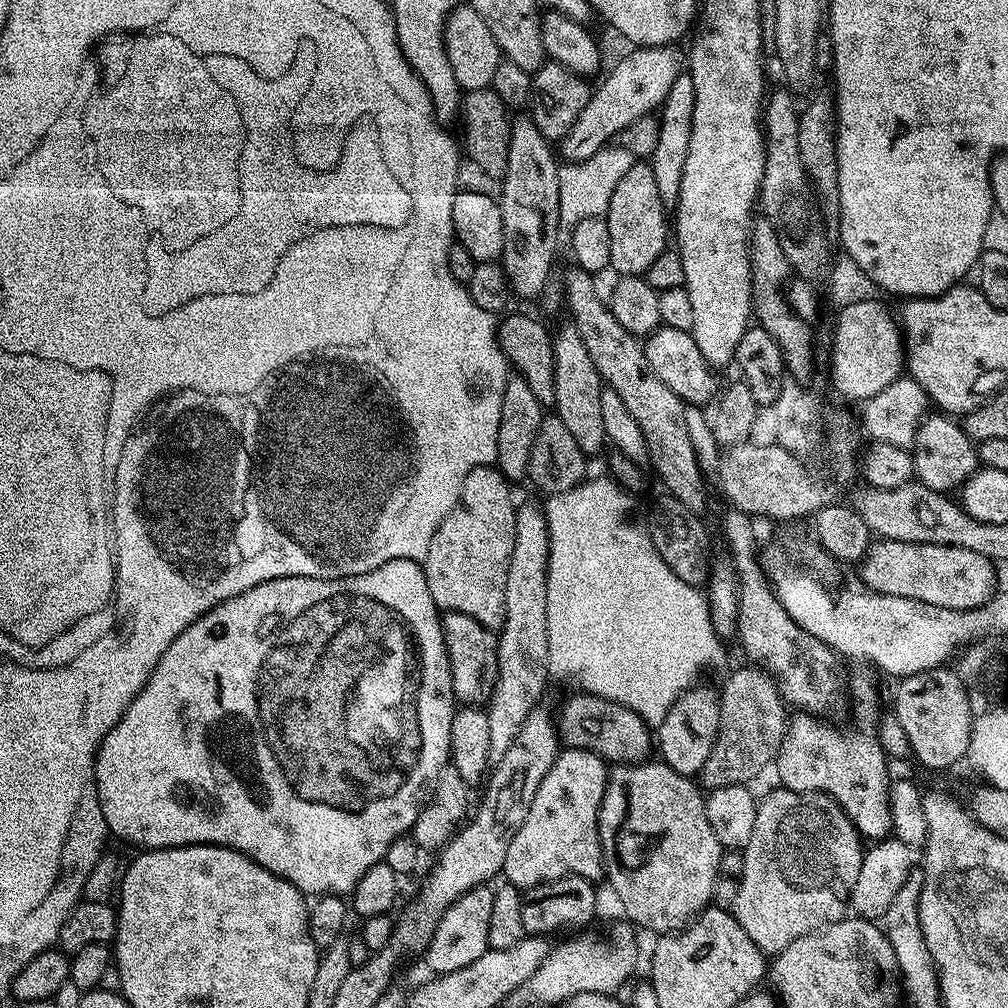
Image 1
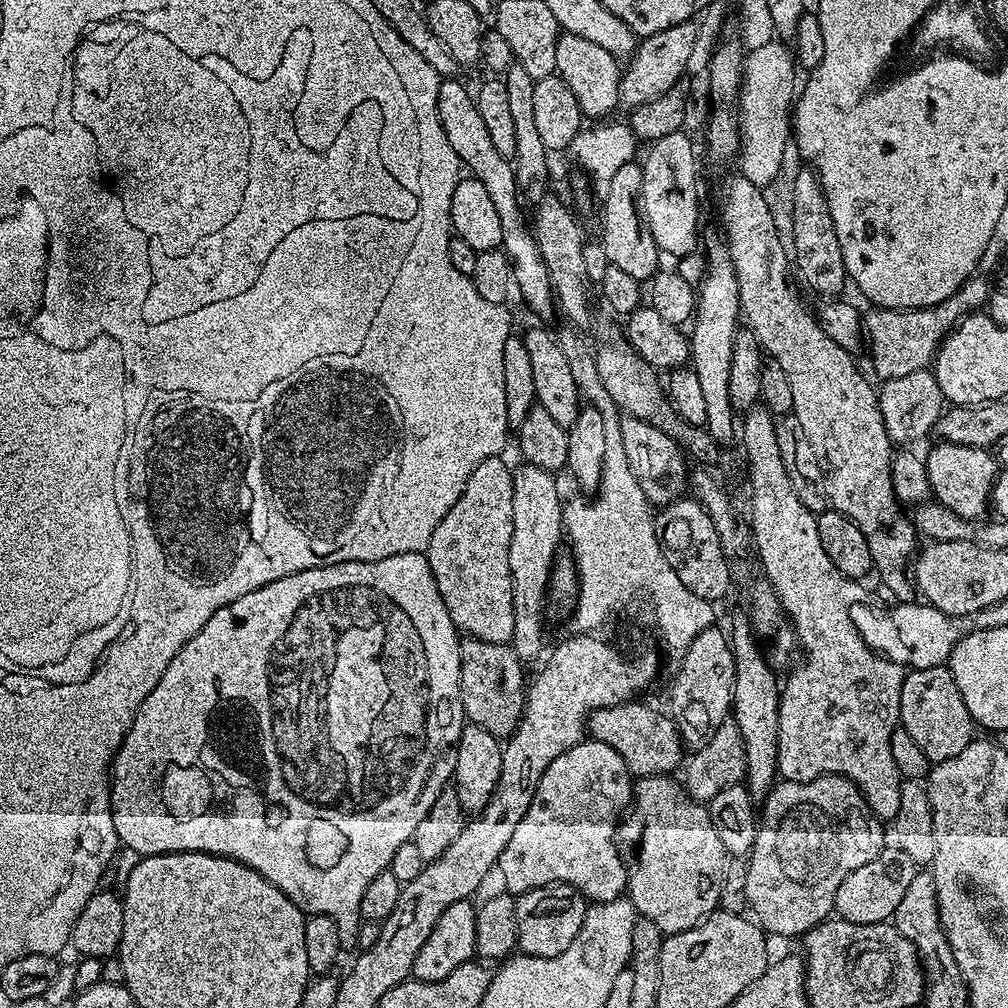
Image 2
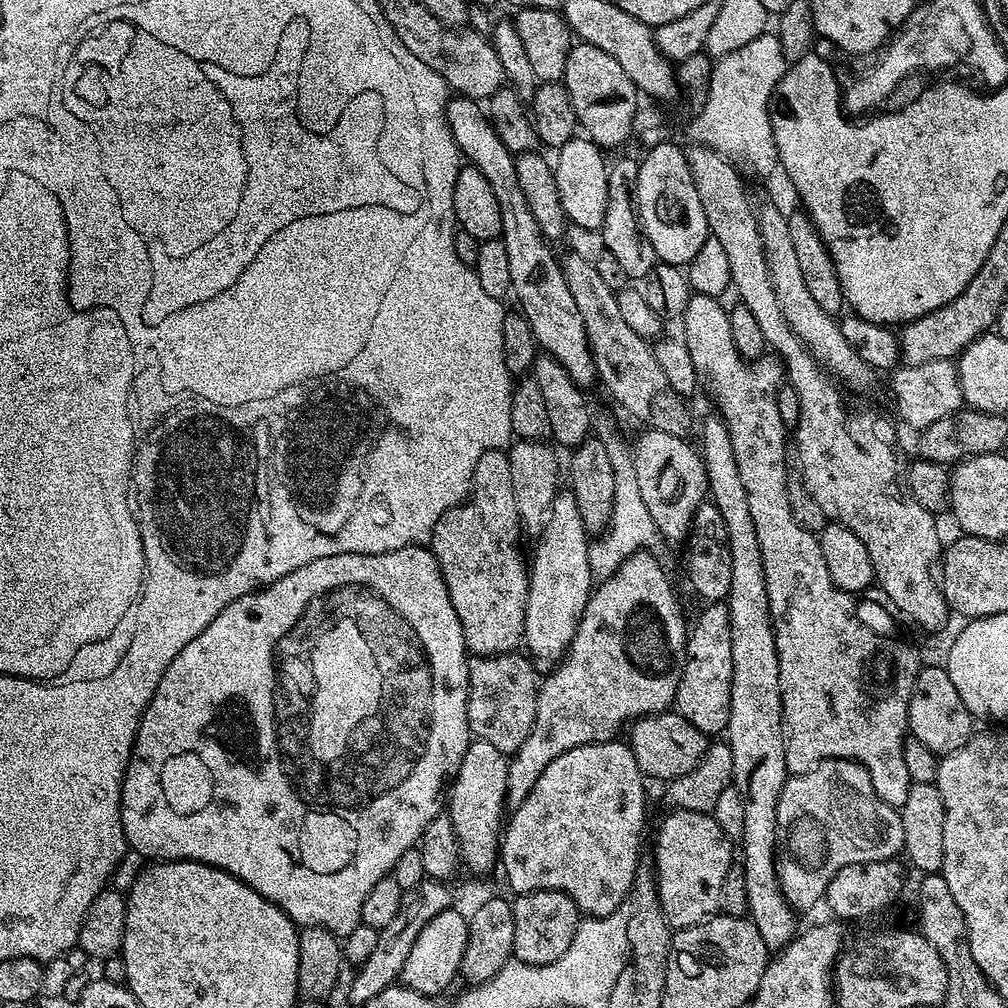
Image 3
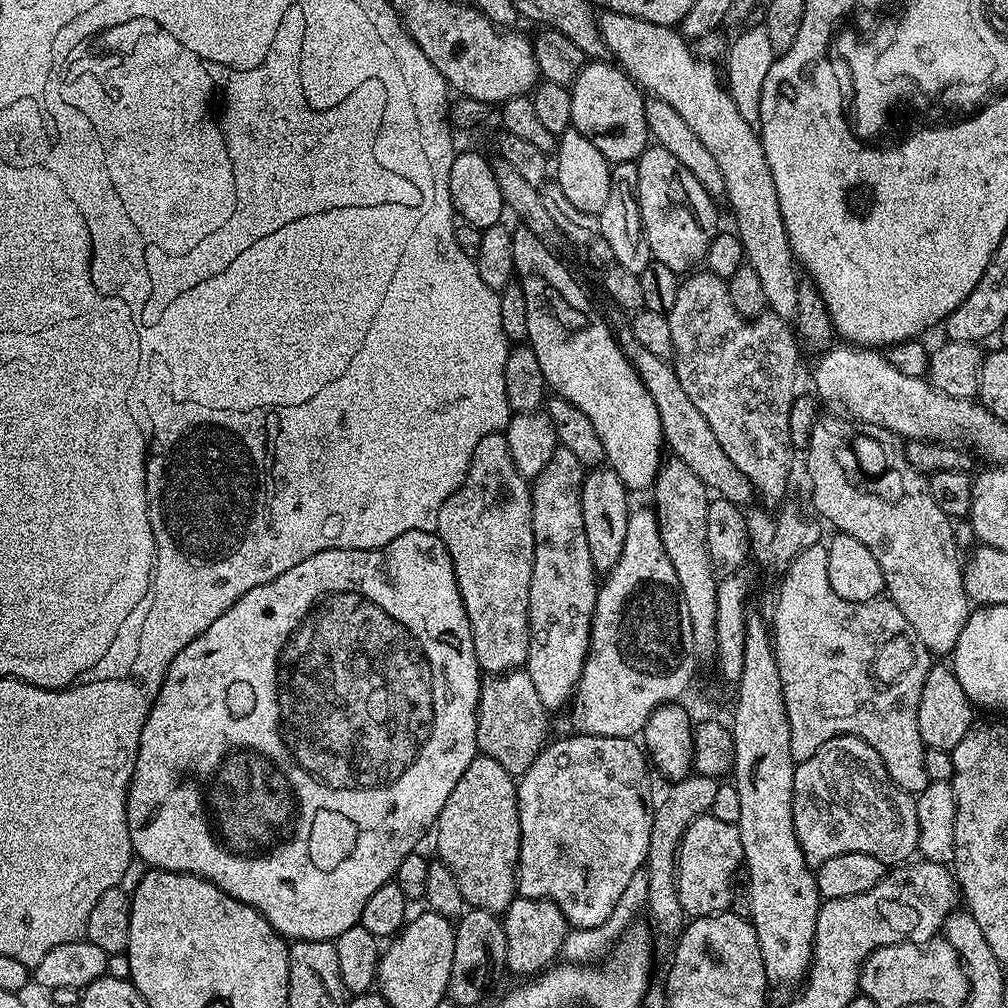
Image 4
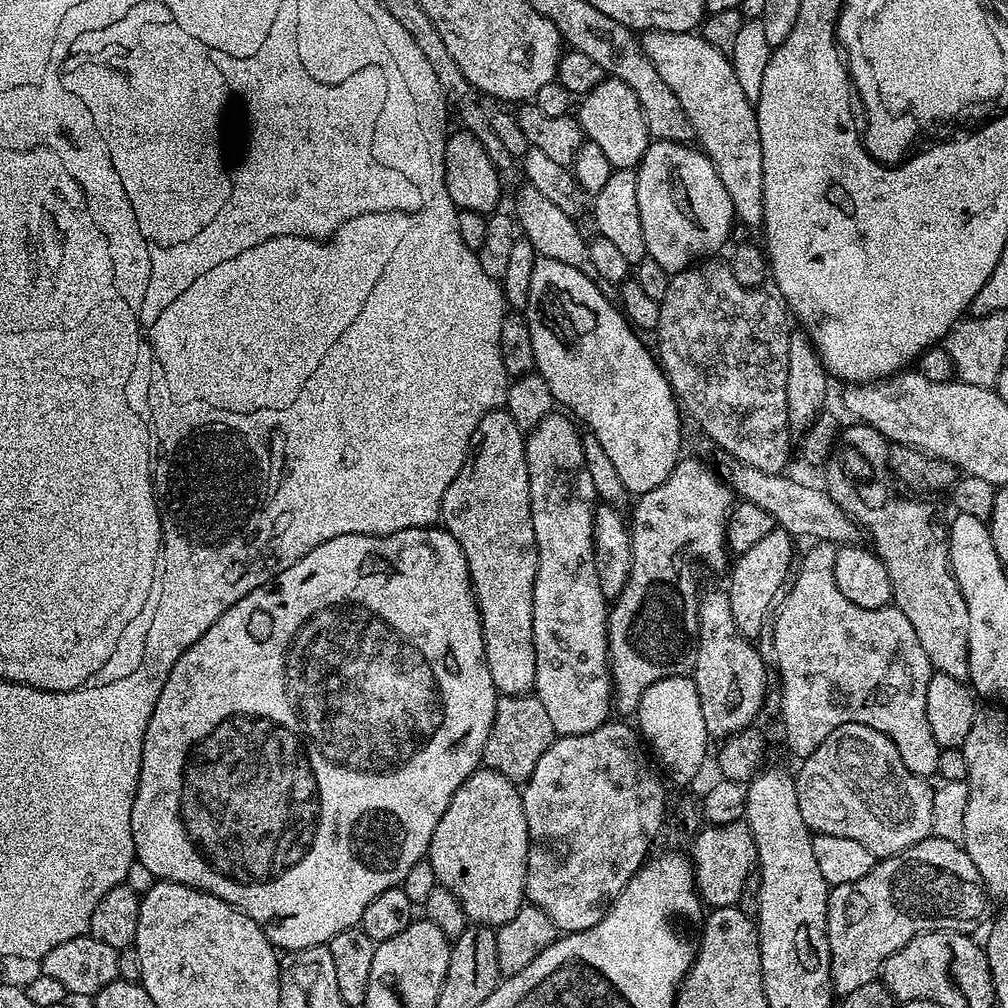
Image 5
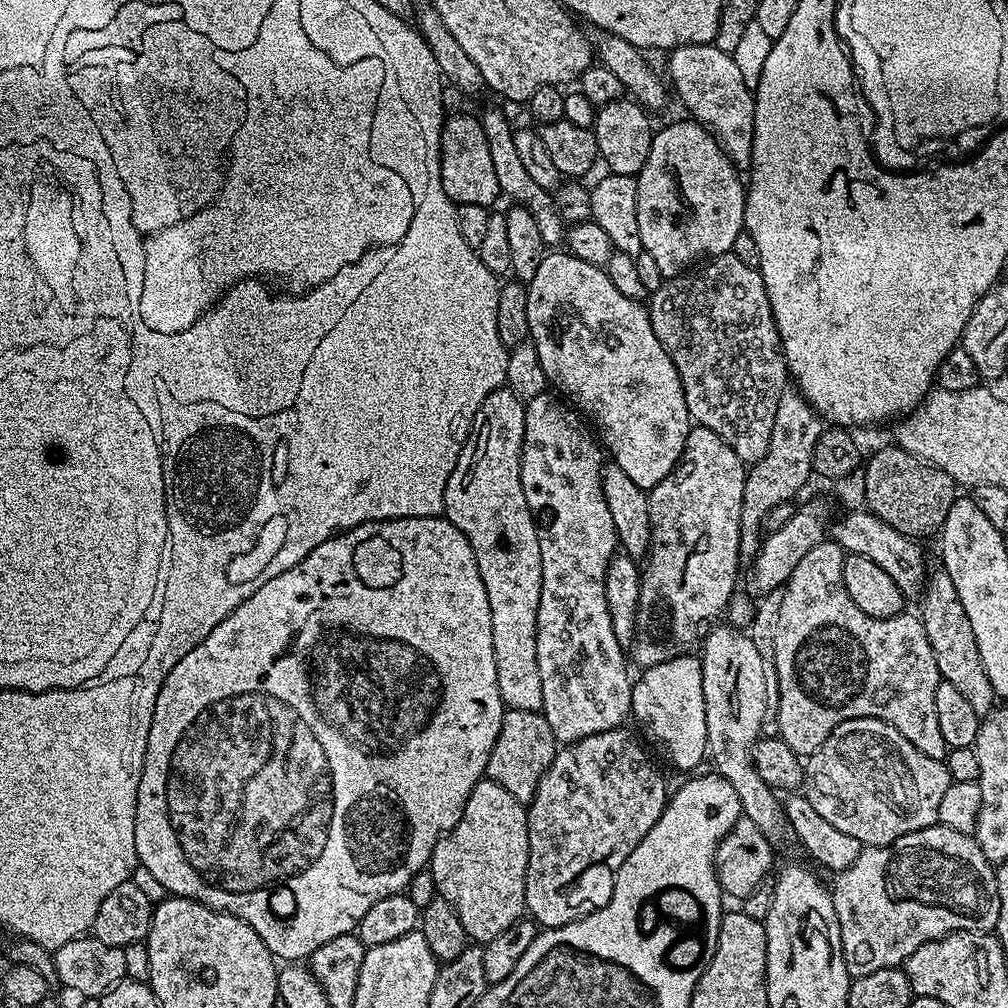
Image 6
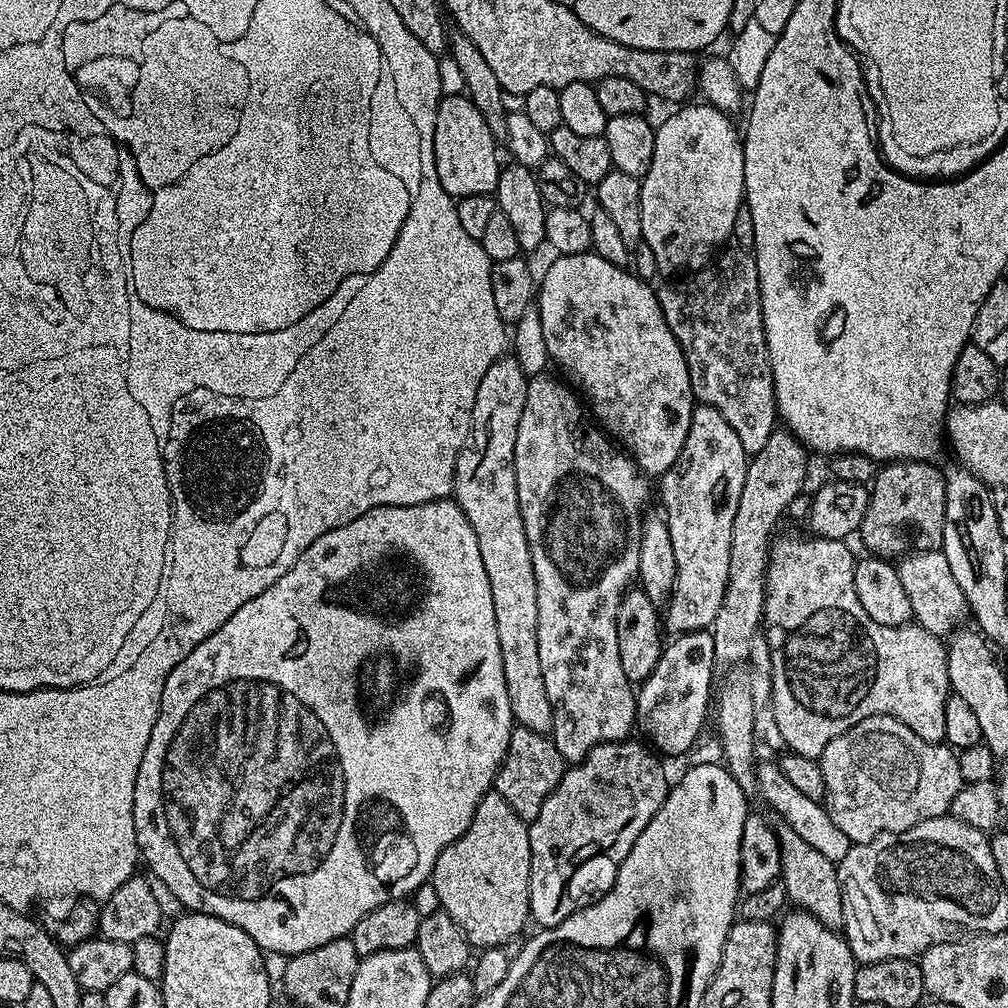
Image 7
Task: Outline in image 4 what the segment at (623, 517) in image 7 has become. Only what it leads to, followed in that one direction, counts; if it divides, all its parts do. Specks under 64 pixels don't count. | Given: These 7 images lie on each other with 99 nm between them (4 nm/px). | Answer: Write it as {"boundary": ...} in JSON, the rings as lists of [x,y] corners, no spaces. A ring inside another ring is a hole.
{"boundary":[[[557,447],[531,485],[534,570],[530,578],[530,650],[526,671],[530,674],[530,682],[534,682],[534,690],[538,690],[538,698],[542,698],[542,706],[549,710],[563,704],[565,707],[575,696],[592,633],[598,573],[590,562],[586,526],[582,526],[585,471],[586,465],[578,462],[568,448]]]}

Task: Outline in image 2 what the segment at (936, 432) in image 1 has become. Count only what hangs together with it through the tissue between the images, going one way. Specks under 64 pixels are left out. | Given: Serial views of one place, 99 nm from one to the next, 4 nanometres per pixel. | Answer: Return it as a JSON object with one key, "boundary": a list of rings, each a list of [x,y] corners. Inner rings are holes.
{"boundary":[[[936,442],[936,445],[926,452],[926,459],[932,496],[942,506],[973,522],[979,521],[984,511],[989,511],[992,488],[996,485],[998,475],[996,457],[989,449]]]}

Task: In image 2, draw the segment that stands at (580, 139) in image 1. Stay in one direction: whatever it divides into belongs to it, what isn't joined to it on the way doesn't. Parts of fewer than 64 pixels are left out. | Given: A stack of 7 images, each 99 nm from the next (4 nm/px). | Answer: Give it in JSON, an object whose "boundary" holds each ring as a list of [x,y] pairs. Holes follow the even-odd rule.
{"boundary":[[[692,20],[682,22],[678,26],[670,26],[666,30],[656,32],[653,36],[645,36],[631,57],[629,68],[623,69],[620,78],[620,104],[631,110],[642,106],[642,102],[650,102],[666,90],[681,83],[684,71],[689,71],[694,54],[697,25]]]}

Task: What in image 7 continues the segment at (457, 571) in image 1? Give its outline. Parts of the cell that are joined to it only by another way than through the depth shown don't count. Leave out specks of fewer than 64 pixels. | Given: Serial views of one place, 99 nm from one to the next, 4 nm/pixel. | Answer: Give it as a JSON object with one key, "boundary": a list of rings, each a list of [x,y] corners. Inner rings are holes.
{"boundary":[[[512,358],[495,360],[490,366],[490,370],[486,370],[486,374],[482,374],[482,382],[478,382],[478,394],[474,398],[472,434],[460,452],[460,457],[456,459],[454,499],[456,505],[463,510],[464,517],[470,522],[470,526],[478,538],[478,554],[482,554],[482,566],[486,566],[486,578],[490,578],[490,594],[494,598],[494,622],[498,626],[498,646],[502,650],[502,674],[506,674],[506,694],[510,698],[510,710],[512,711],[513,721],[515,721],[519,727],[548,734],[552,731],[552,707],[550,706],[550,698],[546,694],[546,682],[542,682],[542,664],[538,662],[538,582],[534,578],[534,564],[524,530],[524,523],[522,522],[522,516],[520,514],[518,490],[516,489],[516,471],[514,470],[514,442],[518,438],[518,422],[522,414],[522,406],[526,406],[528,382],[529,377],[525,376],[523,370],[516,365],[515,359]]]}

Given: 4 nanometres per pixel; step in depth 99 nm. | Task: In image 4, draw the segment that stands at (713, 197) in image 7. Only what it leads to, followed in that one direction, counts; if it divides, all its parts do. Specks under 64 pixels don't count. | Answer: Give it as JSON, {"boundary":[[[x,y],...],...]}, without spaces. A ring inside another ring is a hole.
{"boundary":[[[657,144],[649,145],[645,148],[643,154],[636,161],[638,164],[638,188],[637,196],[639,198],[640,216],[643,219],[644,233],[647,236],[648,245],[651,248],[653,259],[656,259],[664,266],[677,274],[689,271],[705,259],[706,253],[713,242],[713,238],[719,229],[718,214],[716,212],[717,204],[715,199],[709,194],[704,186],[698,181],[698,178],[678,161],[674,154]]]}

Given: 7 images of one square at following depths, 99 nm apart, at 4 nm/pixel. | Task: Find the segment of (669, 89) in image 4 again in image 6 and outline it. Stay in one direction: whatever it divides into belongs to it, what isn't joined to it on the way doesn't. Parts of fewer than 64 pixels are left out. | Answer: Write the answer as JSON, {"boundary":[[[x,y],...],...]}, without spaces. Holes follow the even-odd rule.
{"boundary":[[[715,43],[687,44],[671,49],[667,56],[667,79],[675,95],[677,92],[681,102],[688,107],[687,115],[696,123],[704,125],[716,137],[737,169],[747,169],[752,163],[756,101],[753,91],[743,81],[731,53],[718,50]]]}

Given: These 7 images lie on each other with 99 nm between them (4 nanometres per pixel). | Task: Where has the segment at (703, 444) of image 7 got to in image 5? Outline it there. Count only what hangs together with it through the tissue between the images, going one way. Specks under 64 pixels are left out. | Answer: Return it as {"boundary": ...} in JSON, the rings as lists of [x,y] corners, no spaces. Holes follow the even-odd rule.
{"boundary":[[[688,458],[680,459],[674,466],[670,478],[666,478],[666,482],[662,482],[662,486],[654,486],[654,490],[639,493],[637,500],[640,501],[637,502],[636,509],[633,510],[632,516],[630,512],[630,531],[632,534],[632,553],[634,554],[634,562],[630,566],[630,578],[626,578],[626,586],[622,590],[622,594],[617,600],[611,601],[608,610],[608,663],[612,673],[614,708],[617,713],[635,713],[638,702],[642,698],[642,694],[644,694],[654,682],[658,682],[662,678],[670,678],[671,676],[683,676],[693,671],[696,649],[690,645],[696,638],[696,632],[698,630],[698,618],[696,615],[700,609],[700,592],[698,591],[698,587],[696,588],[696,563],[705,564],[706,567],[713,568],[716,572],[722,571],[721,573],[723,573],[730,564],[730,551],[727,542],[727,522],[729,512],[734,507],[734,493],[722,479],[721,473],[717,471],[713,465],[712,468],[708,464],[703,464],[700,460],[688,460]]]}

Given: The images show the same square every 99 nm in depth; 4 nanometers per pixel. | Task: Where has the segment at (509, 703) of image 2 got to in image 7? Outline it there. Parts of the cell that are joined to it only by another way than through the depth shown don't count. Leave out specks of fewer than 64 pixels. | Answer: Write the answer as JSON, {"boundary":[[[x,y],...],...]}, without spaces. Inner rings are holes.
{"boundary":[[[513,727],[508,743],[508,753],[500,763],[500,770],[496,773],[494,790],[510,802],[514,814],[525,822],[530,822],[542,808],[542,802],[555,788],[560,785],[564,777],[566,761],[562,754],[558,754],[558,746],[543,732],[535,732],[529,728]]]}

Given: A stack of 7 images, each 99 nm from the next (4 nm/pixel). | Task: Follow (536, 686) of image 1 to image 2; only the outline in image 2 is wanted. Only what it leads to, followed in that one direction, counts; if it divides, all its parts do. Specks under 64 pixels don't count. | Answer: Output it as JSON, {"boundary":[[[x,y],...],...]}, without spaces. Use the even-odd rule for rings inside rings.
{"boundary":[[[527,462],[515,465],[512,474],[514,530],[510,534],[510,574],[514,598],[514,634],[510,643],[524,662],[534,659],[544,644],[548,579],[552,573],[552,562],[558,555],[556,547],[560,540],[562,544],[564,504],[560,500],[560,488],[556,485],[556,479],[553,473]]]}

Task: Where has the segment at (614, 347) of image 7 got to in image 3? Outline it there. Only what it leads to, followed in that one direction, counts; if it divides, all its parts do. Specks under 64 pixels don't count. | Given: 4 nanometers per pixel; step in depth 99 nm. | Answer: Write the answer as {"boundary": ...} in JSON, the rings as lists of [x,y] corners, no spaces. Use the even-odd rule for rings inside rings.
{"boundary":[[[449,99],[444,108],[450,134],[460,148],[461,157],[471,167],[482,170],[494,198],[498,198],[498,211],[502,214],[500,239],[504,241],[507,261],[510,262],[511,291],[516,294],[519,311],[526,318],[530,330],[534,330],[537,345],[552,356],[576,384],[588,386],[597,379],[596,366],[589,348],[586,326],[578,312],[577,303],[570,294],[558,256],[552,253],[553,245],[544,239],[526,206],[522,186],[518,186],[518,170],[514,153],[498,138],[494,126],[488,121],[488,113],[475,100]]]}

